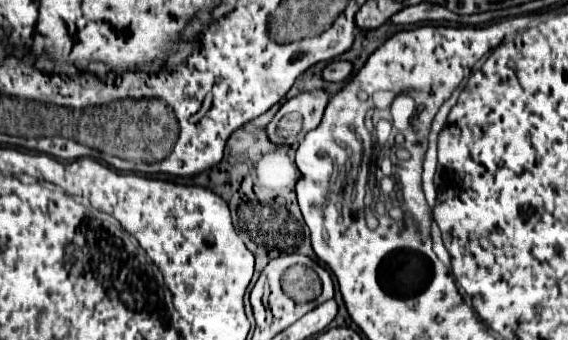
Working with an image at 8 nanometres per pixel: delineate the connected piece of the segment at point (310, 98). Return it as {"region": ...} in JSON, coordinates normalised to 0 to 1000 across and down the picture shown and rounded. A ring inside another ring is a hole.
{"region":[[[548,268],[548,274],[526,274],[523,285],[502,297],[495,309],[495,321],[488,326],[488,338],[481,344],[481,356],[470,368],[470,403],[474,415],[481,415],[484,403],[484,374],[488,374],[488,356],[505,338],[505,332],[526,332],[533,344],[533,391],[555,379],[562,362],[565,362],[565,344],[569,344],[569,326],[572,326],[572,309],[579,297],[579,274],[572,268]]]}

